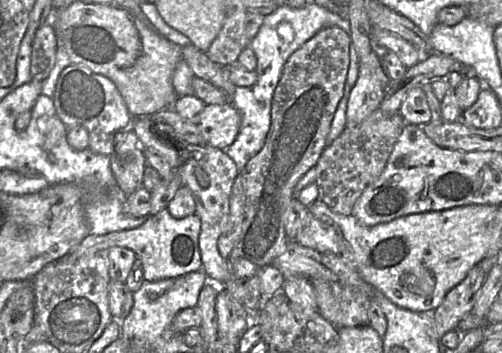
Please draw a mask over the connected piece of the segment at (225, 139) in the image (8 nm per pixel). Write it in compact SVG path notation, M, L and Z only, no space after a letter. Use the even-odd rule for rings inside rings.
M233 103L206 105L201 113L198 127L205 144L226 150L235 140L241 117Z

